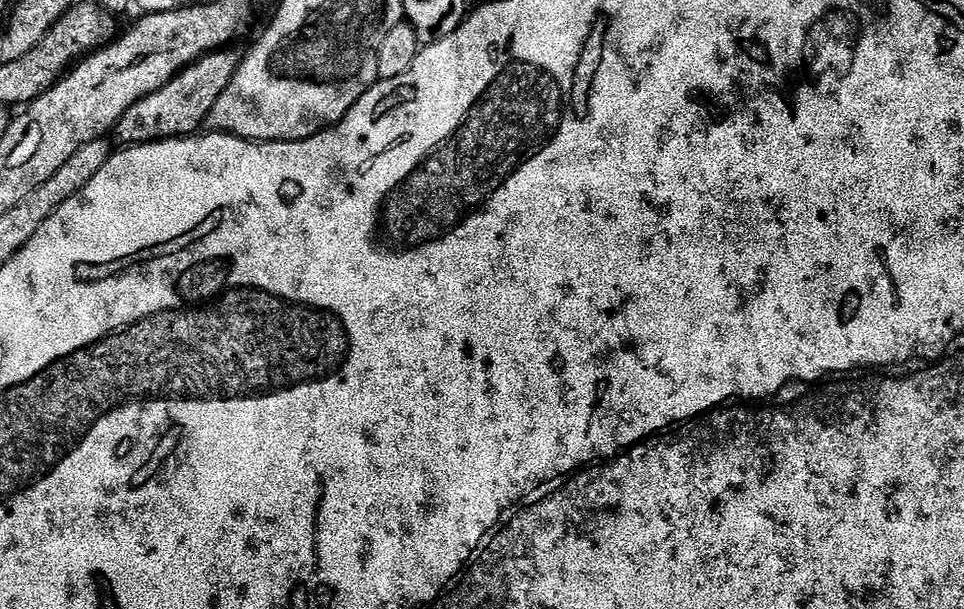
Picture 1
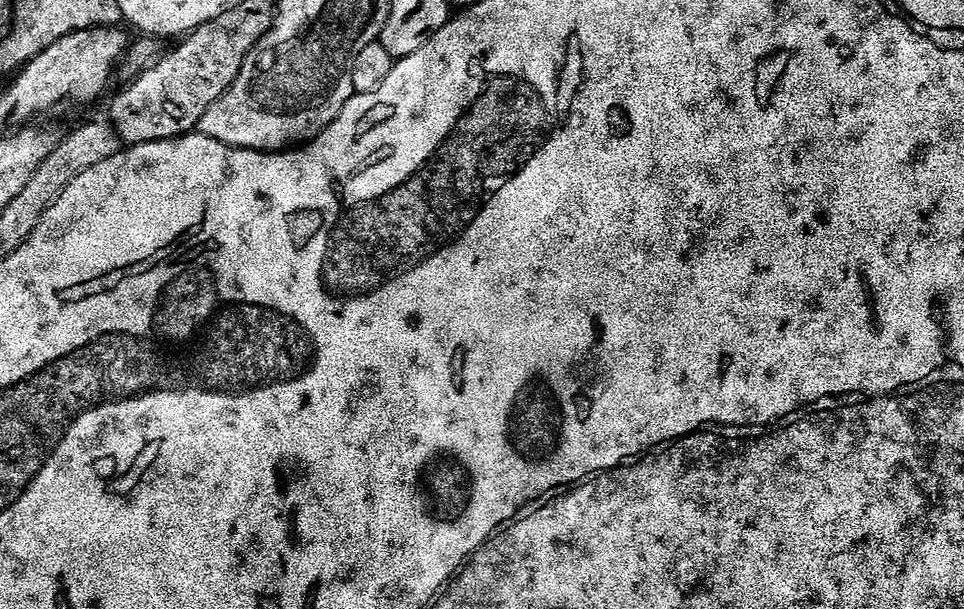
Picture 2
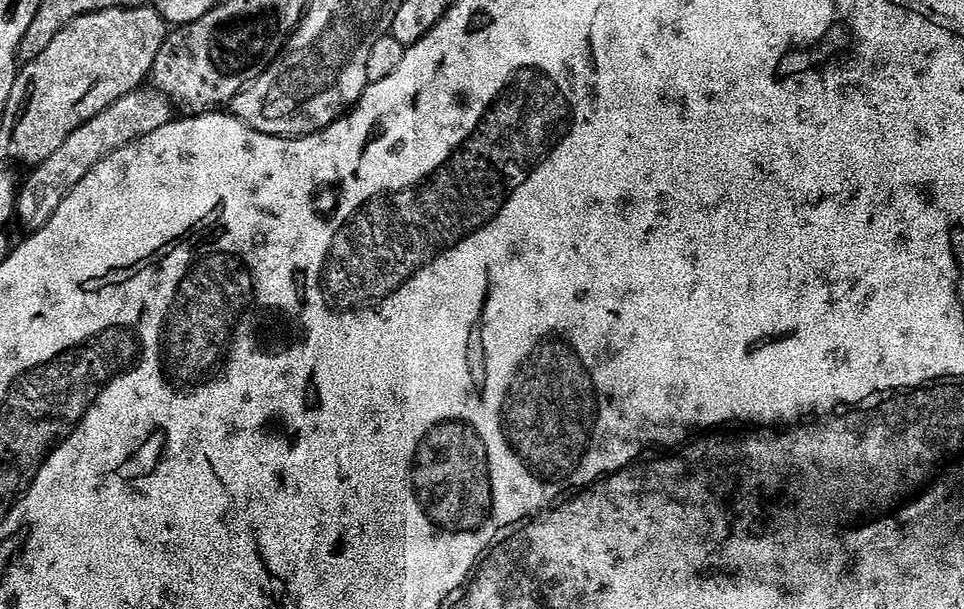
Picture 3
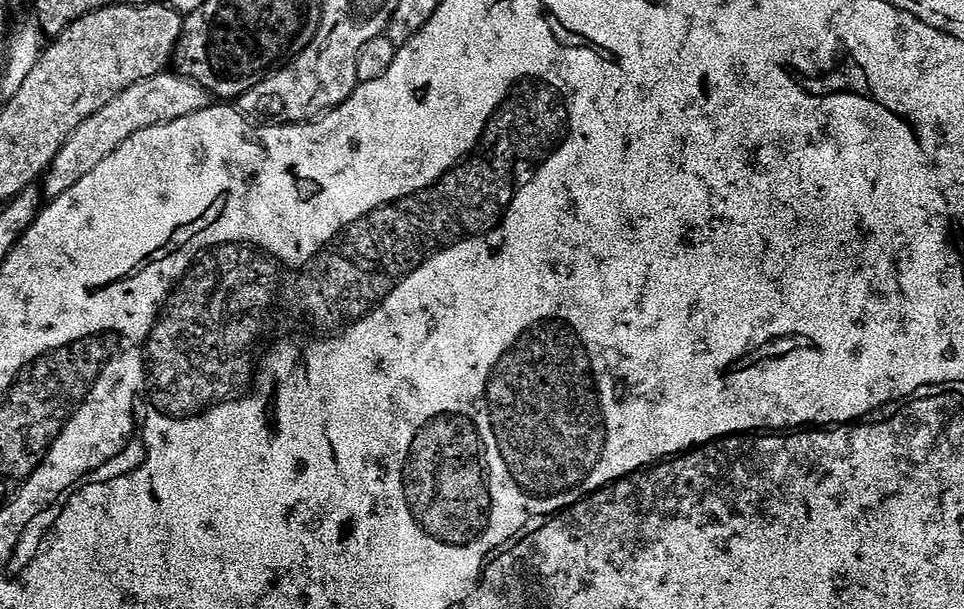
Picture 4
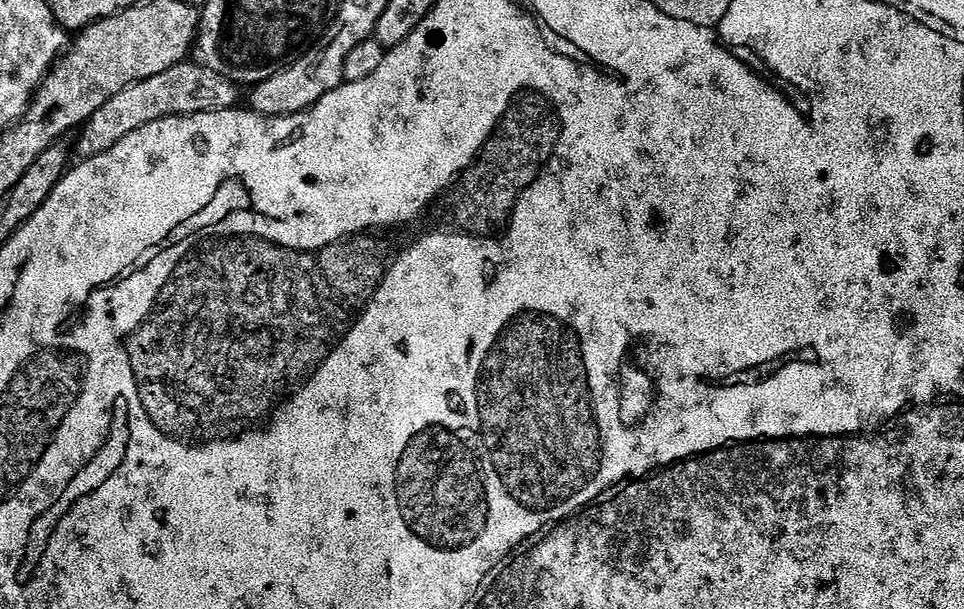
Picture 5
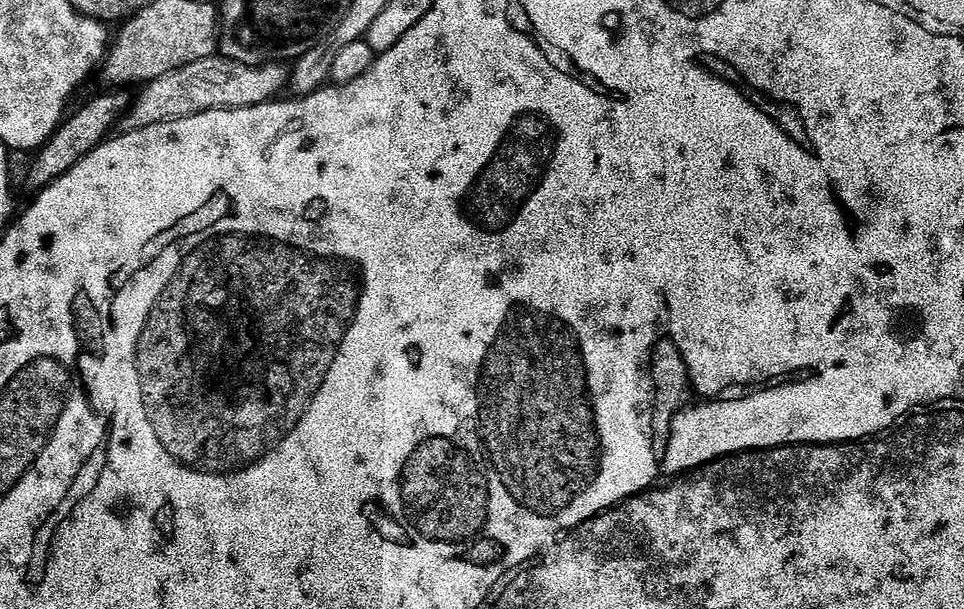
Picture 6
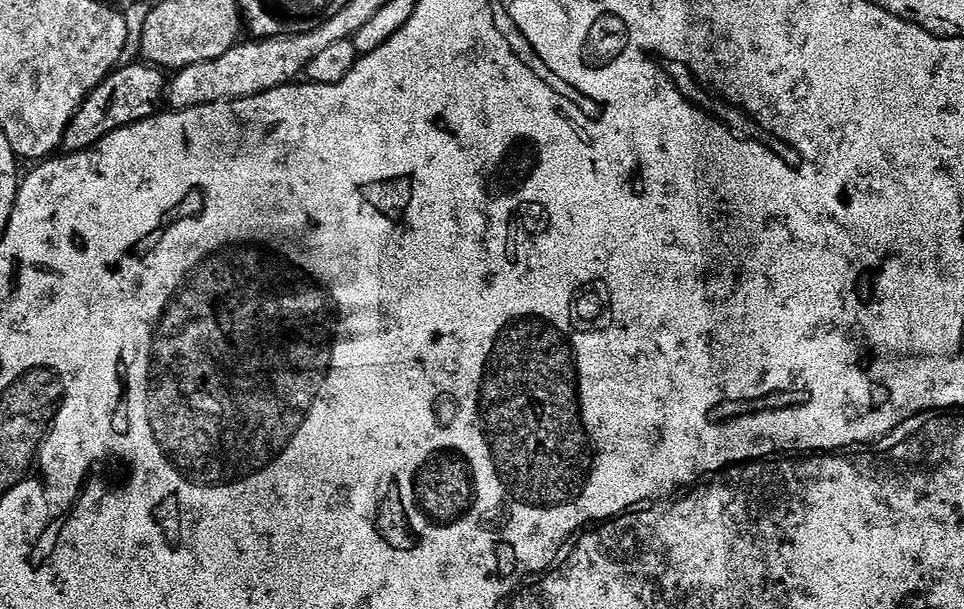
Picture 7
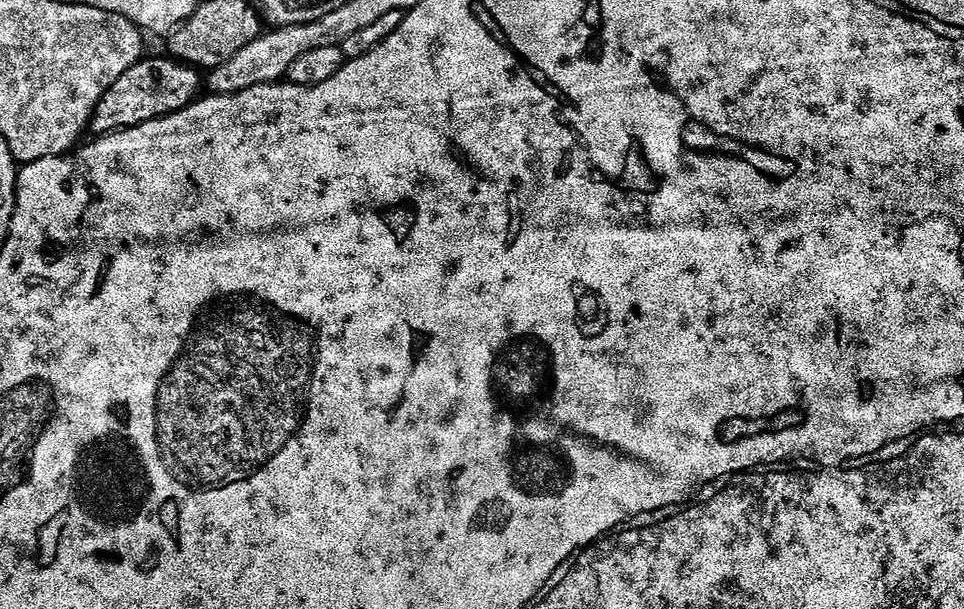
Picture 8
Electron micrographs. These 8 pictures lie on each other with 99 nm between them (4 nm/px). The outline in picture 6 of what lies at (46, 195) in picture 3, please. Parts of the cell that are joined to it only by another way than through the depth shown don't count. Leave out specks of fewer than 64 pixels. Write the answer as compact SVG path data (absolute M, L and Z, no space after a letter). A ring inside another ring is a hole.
M217 54L210 58L202 58L198 62L190 62L190 66L170 70L170 74L162 74L162 78L148 81L131 101L123 117L122 128L124 132L133 132L139 128L158 126L162 122L178 118L190 118L194 114L210 110L270 104L283 93L280 92L283 88L289 87L289 84L290 72L283 63L246 66L240 62L225 60Z

